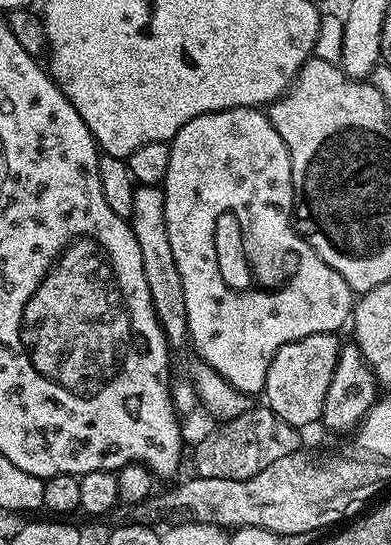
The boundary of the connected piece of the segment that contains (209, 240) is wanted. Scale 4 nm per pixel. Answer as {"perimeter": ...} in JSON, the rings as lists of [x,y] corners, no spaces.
{"perimeter":[[[234,107],[224,111],[205,113],[201,117],[193,117],[189,125],[181,125],[181,129],[170,140],[169,173],[165,173],[161,184],[165,199],[165,224],[169,233],[170,248],[177,270],[181,275],[182,288],[185,291],[185,313],[188,315],[188,333],[190,342],[195,342],[198,358],[207,363],[233,389],[248,397],[257,396],[265,385],[265,377],[277,349],[281,345],[289,345],[289,341],[297,341],[301,337],[309,337],[313,333],[335,333],[343,322],[353,315],[353,292],[351,286],[308,245],[306,239],[299,234],[296,224],[291,224],[293,208],[296,206],[293,189],[293,173],[289,165],[289,149],[285,149],[285,141],[281,141],[281,133],[273,129],[270,118],[262,110],[254,107]]]}

